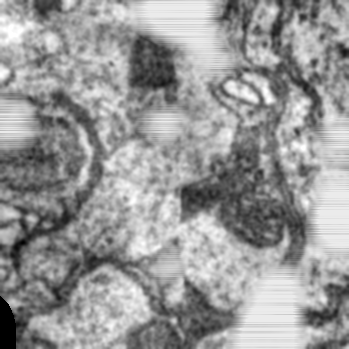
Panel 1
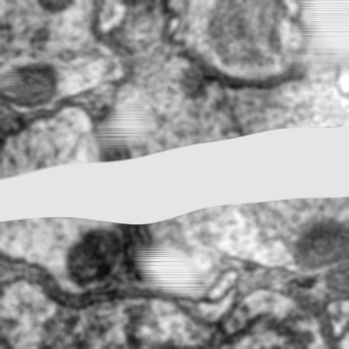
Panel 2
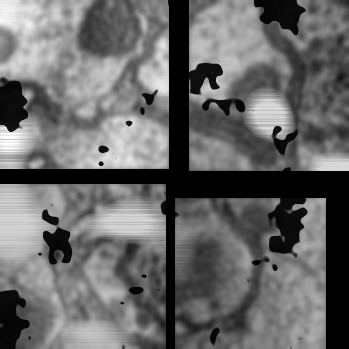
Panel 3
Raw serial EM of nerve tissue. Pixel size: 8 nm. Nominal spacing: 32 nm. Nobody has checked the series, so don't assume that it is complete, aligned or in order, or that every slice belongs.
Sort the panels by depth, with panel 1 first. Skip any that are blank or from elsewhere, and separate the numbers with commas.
1, 2, 3

